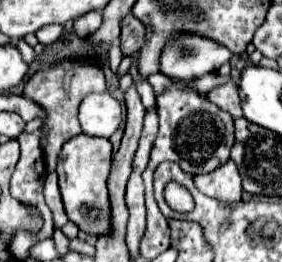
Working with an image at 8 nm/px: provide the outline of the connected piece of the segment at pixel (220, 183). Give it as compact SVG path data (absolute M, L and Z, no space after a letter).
M232 160L216 168L216 172L194 176L194 182L196 182L196 188L210 198L216 198L228 204L242 200L242 178Z

